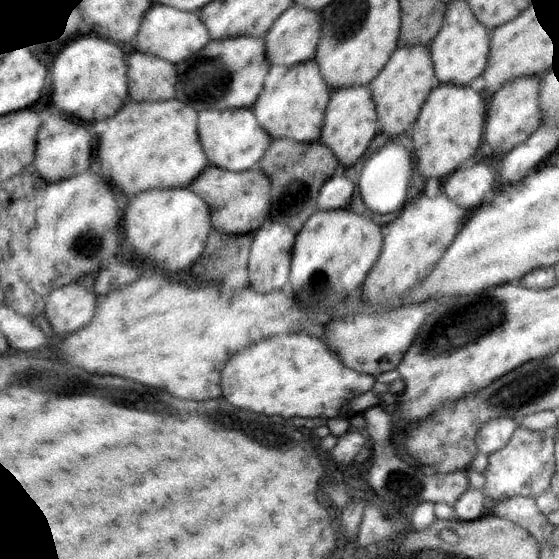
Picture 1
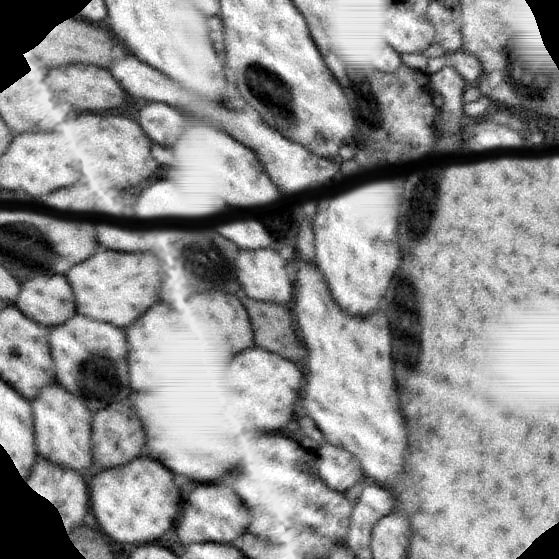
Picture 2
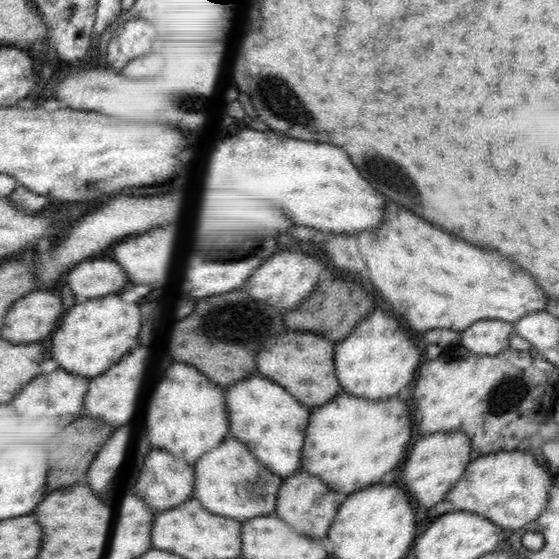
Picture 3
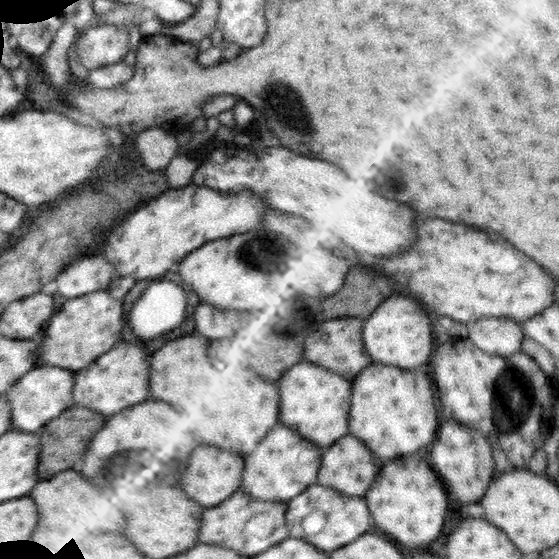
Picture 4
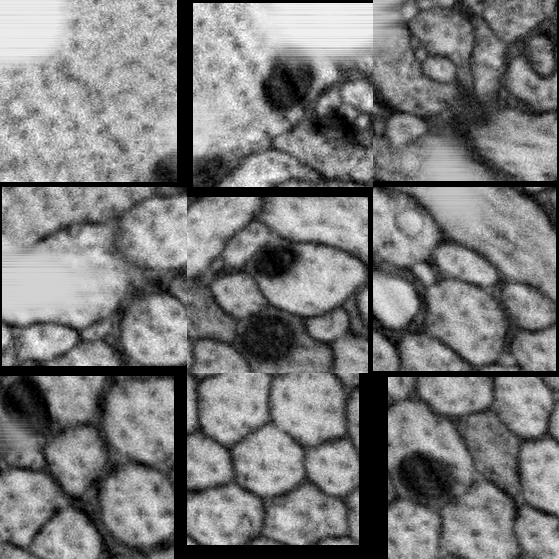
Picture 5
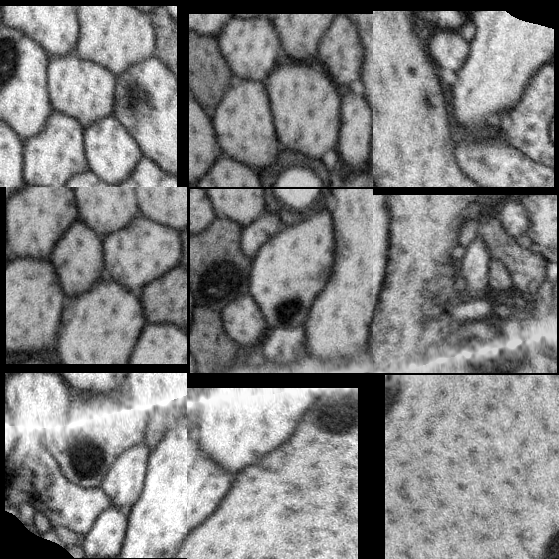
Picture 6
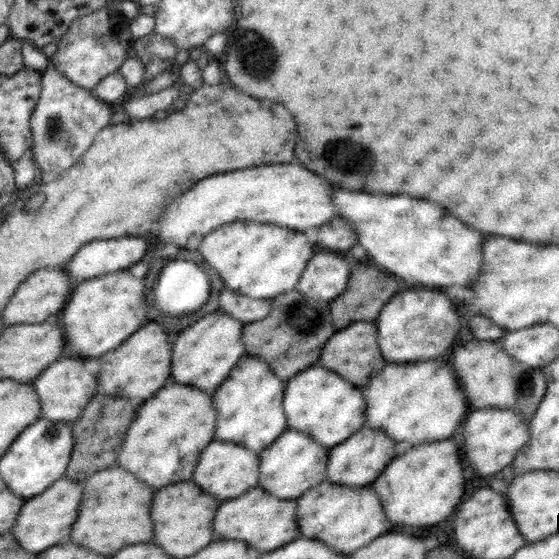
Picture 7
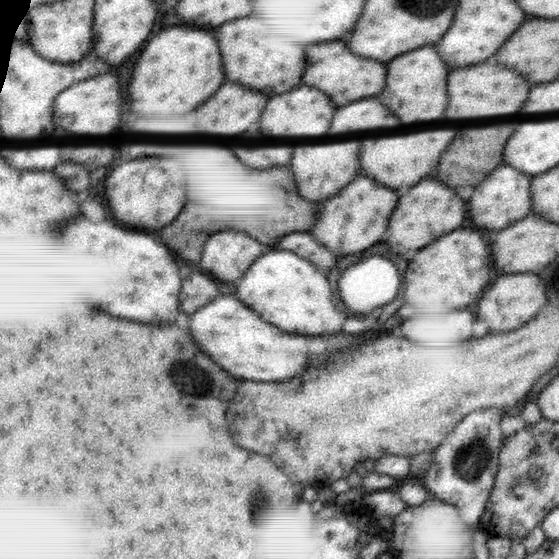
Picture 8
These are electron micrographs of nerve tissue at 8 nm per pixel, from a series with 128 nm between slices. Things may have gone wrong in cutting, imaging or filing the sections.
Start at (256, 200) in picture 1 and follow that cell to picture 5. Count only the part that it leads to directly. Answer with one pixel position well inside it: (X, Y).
(218, 370)

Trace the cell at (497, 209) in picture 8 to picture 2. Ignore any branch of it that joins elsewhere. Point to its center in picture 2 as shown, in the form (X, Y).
(40, 163)

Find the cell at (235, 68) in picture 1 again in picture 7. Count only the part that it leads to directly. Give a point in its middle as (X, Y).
(293, 463)

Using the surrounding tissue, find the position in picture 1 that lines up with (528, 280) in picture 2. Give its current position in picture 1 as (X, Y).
(201, 534)

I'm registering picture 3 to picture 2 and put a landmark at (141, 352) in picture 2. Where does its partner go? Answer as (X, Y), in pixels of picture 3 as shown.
(250, 442)

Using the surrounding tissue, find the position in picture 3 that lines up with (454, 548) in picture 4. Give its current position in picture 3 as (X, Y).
(430, 545)

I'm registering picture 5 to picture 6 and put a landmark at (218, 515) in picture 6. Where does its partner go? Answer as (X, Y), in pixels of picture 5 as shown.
(52, 226)

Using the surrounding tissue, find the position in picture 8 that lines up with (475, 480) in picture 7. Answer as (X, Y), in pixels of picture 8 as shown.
(131, 63)

